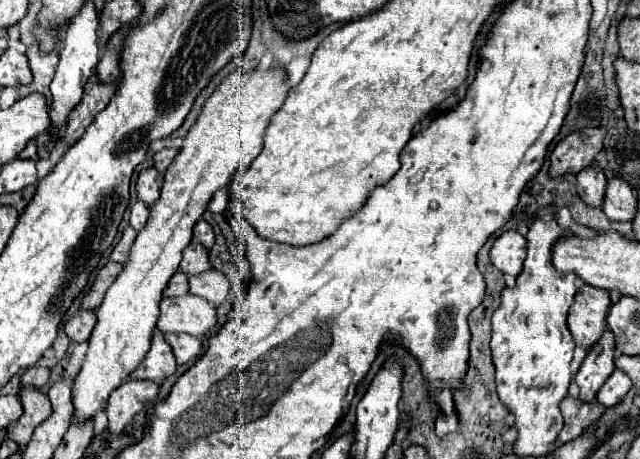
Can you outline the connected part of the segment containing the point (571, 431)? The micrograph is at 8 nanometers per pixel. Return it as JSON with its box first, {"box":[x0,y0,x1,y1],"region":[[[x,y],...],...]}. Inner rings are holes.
{"box":[559,395,601,443],"region":[[[567,395],[561,401],[561,413],[563,413],[563,429],[559,433],[559,441],[567,443],[573,441],[575,437],[579,437],[587,427],[591,427],[599,417],[601,417],[601,405],[597,401],[593,403],[581,403],[575,397]]]}

